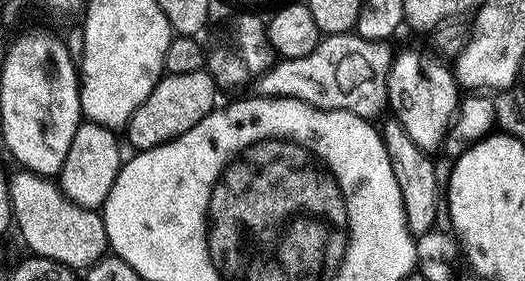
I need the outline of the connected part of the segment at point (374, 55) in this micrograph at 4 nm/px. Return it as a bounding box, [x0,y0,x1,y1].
[253,31,393,119]

